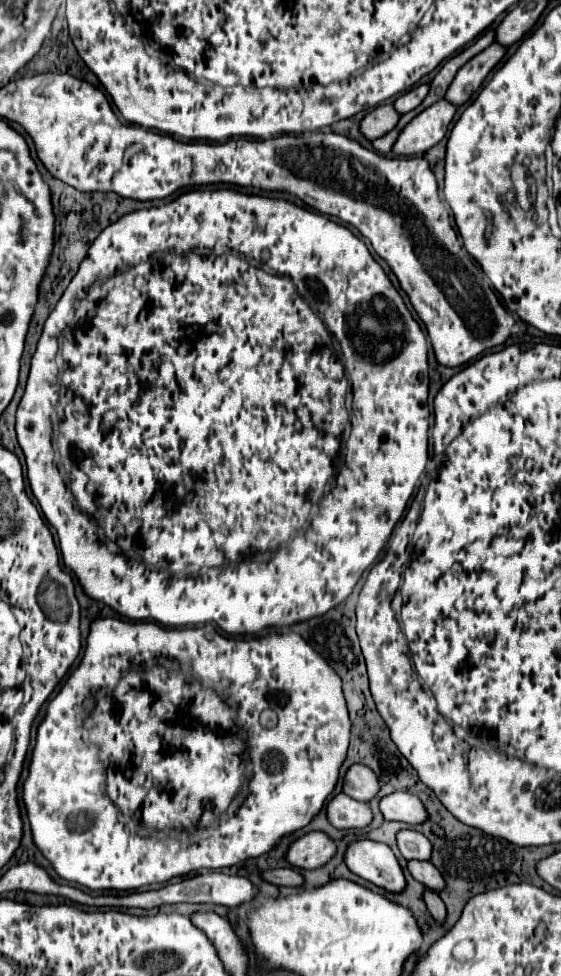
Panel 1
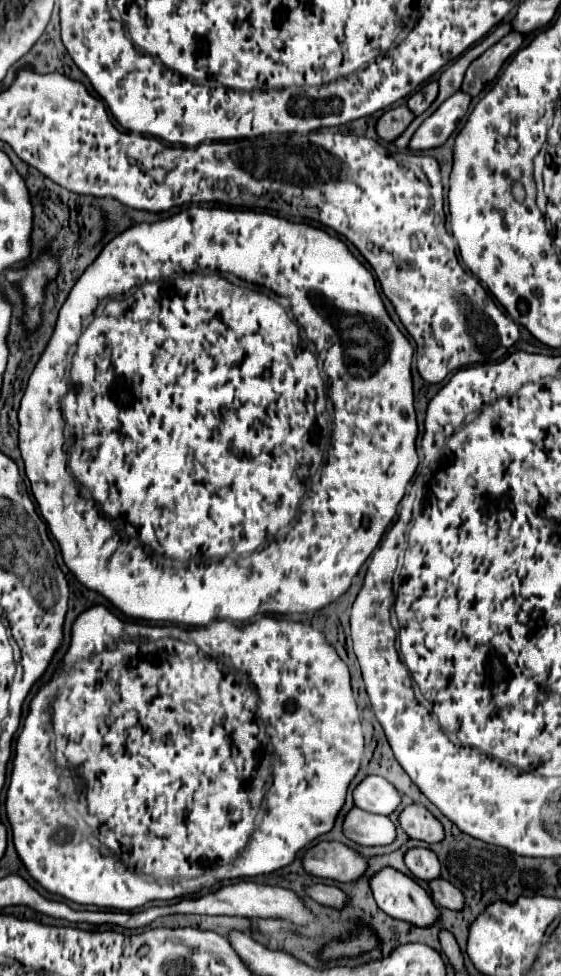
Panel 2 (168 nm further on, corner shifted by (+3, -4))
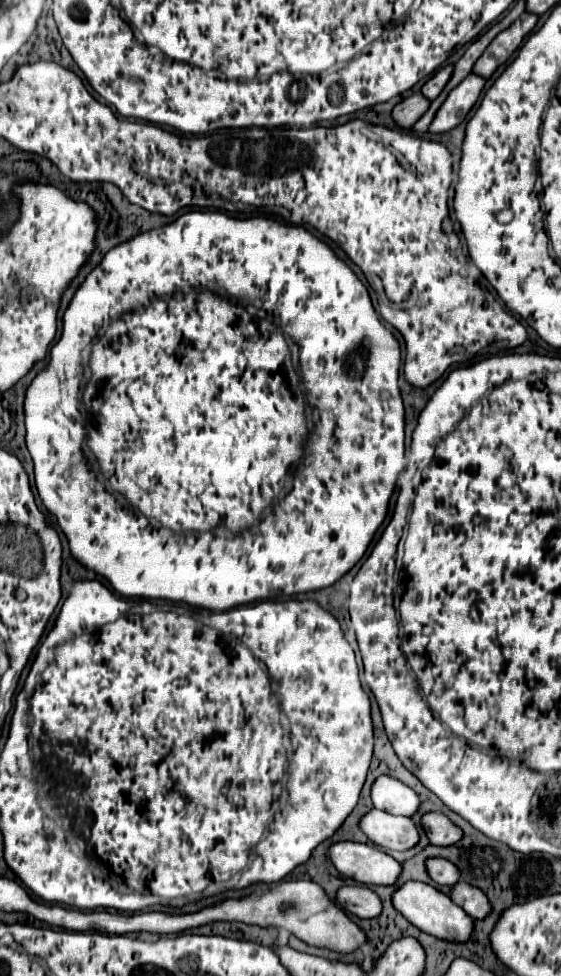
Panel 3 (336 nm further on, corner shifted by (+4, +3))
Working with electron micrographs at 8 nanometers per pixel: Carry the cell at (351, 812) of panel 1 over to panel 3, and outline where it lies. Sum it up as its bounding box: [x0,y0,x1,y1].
[360,809,420,851]

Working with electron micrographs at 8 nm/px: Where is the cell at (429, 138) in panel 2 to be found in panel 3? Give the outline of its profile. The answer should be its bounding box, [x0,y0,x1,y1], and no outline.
[430,73,486,133]

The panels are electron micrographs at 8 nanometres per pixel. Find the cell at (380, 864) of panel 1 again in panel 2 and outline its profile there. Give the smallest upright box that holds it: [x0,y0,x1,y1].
[369,866,439,926]

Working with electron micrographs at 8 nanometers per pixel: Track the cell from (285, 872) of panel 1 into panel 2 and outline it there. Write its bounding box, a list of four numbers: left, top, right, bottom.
[305,884,347,908]

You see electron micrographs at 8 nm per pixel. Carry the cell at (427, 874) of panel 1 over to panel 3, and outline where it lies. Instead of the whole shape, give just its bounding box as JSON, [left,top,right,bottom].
[450,881,490,919]

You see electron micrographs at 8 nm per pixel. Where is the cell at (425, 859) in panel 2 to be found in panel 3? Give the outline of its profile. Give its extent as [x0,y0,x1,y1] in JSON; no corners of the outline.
[426,859,460,887]

